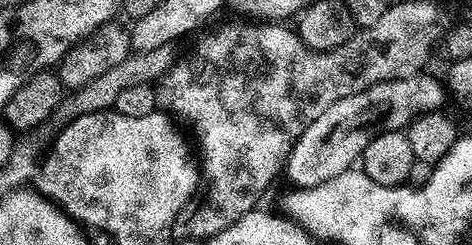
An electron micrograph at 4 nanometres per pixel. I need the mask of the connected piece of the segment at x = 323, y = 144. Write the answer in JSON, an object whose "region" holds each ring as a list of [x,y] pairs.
{"region":[[[422,71],[407,79],[384,81],[375,87],[349,95],[347,99],[339,99],[339,103],[331,103],[331,107],[327,107],[327,111],[323,111],[323,115],[319,115],[319,119],[315,119],[315,123],[311,123],[311,127],[307,127],[303,135],[299,135],[283,170],[284,176],[289,176],[290,183],[298,190],[311,189],[321,183],[327,183],[329,179],[343,175],[343,171],[354,168],[360,162],[361,153],[367,147],[367,143],[371,143],[371,139],[384,133],[402,132],[422,111],[440,110],[444,106],[441,104],[447,101],[446,86],[442,82],[440,85],[435,78],[428,77],[427,74],[428,72]]]}

